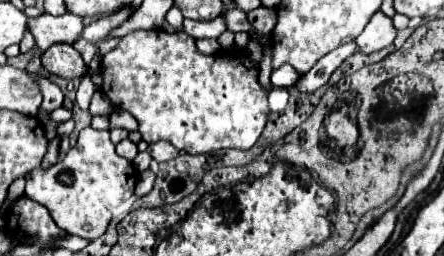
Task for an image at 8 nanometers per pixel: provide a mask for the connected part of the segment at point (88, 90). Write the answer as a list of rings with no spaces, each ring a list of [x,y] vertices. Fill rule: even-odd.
[[[89,76],[81,78],[79,90],[77,90],[77,106],[83,110],[89,110],[89,102],[95,92],[97,92],[97,86],[93,84],[93,80],[89,80]]]

